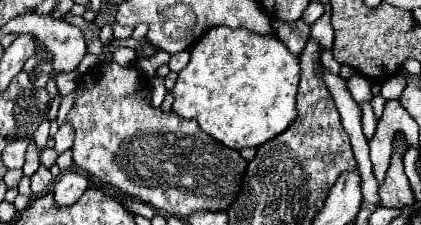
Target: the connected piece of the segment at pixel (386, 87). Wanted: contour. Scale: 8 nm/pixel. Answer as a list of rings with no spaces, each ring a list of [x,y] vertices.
[[[393,75],[393,77],[389,77],[389,79],[383,83],[381,95],[383,95],[385,99],[395,99],[395,97],[399,97],[399,93],[405,89],[405,85],[405,79],[401,77],[401,75]]]

